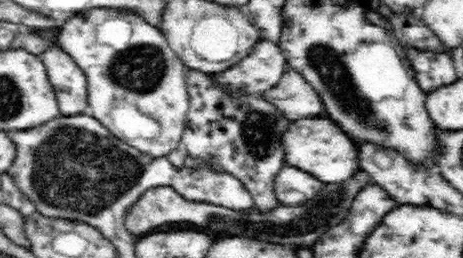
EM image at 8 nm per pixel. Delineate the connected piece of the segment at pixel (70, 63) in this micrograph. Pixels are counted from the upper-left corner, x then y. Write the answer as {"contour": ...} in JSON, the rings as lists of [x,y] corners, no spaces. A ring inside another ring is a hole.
{"contour":[[[50,47],[40,57],[44,59],[48,76],[52,79],[50,82],[56,87],[56,97],[62,115],[71,116],[88,112],[88,81],[74,58],[60,47]]]}

